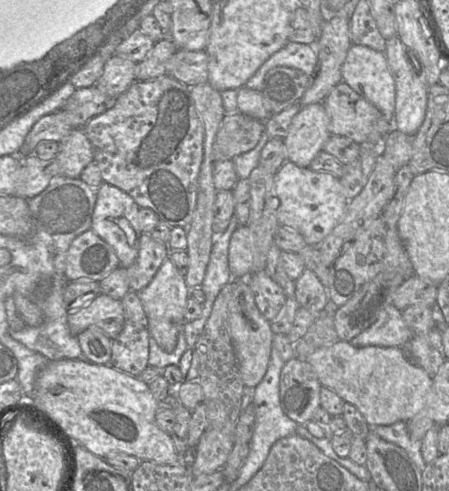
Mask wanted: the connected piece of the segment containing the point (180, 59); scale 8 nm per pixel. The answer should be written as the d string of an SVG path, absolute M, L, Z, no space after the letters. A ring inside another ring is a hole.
M177 49L167 63L167 74L188 86L207 83L207 53L205 50Z

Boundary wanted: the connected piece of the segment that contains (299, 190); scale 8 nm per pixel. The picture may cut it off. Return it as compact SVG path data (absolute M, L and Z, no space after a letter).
M286 161L274 175L274 196L279 198L276 216L281 226L300 233L307 244L318 245L341 221L348 203L339 178Z

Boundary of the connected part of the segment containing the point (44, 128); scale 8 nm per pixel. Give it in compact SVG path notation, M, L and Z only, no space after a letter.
M64 111L42 117L27 134L20 156L33 154L41 141L51 140L60 143L73 129Z

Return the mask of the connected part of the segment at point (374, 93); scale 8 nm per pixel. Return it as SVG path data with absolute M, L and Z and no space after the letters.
M352 44L342 65L341 74L343 82L371 102L381 112L386 122L393 123L396 88L384 52L364 45Z

